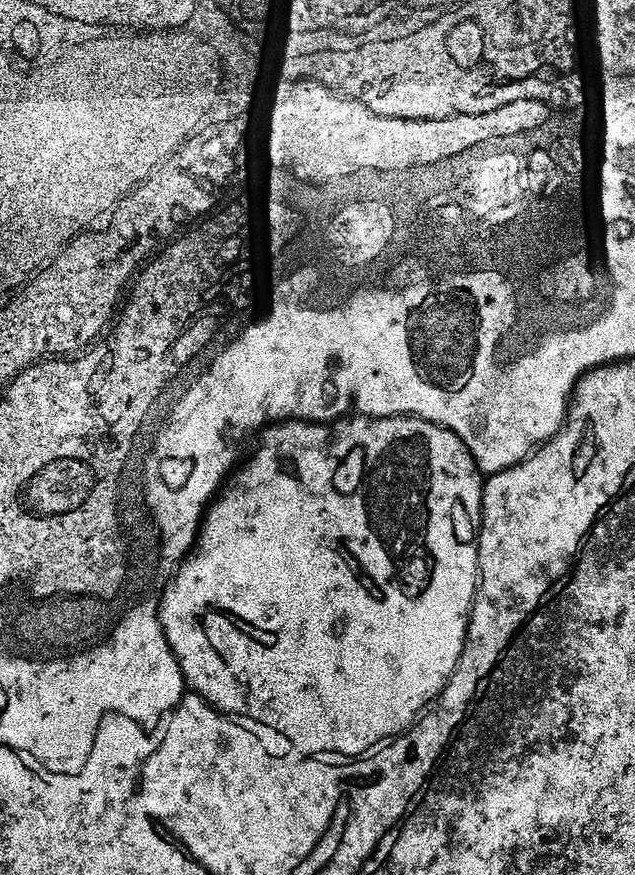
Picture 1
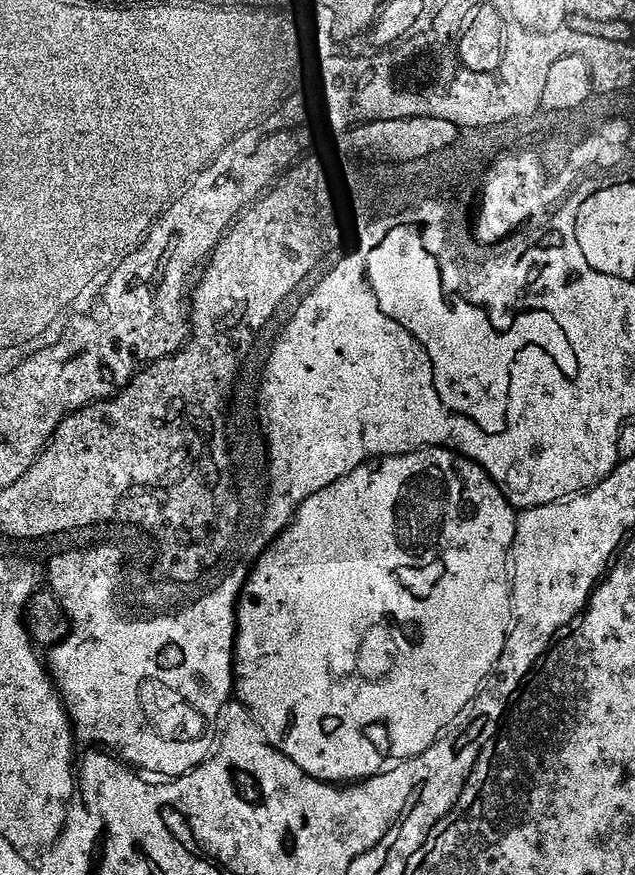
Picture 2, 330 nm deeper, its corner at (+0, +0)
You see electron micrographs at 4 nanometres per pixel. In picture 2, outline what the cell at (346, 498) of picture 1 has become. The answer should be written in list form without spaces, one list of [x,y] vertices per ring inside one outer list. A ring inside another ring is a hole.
[[[418,448],[410,452],[401,452],[398,456],[385,456],[379,462],[369,463],[367,466],[357,466],[347,475],[325,483],[321,496],[309,500],[304,512],[299,514],[295,525],[288,531],[284,540],[276,545],[267,555],[263,555],[258,570],[252,576],[252,584],[243,595],[240,603],[239,615],[241,617],[240,651],[238,667],[238,694],[241,705],[250,713],[251,719],[264,731],[264,739],[280,749],[284,756],[294,762],[304,772],[316,772],[319,776],[360,776],[360,772],[372,772],[388,752],[392,752],[394,759],[400,761],[400,752],[409,752],[413,756],[421,756],[425,750],[441,739],[440,731],[451,720],[456,719],[468,706],[473,703],[480,689],[484,686],[492,671],[500,661],[504,652],[504,643],[508,640],[510,631],[510,617],[512,616],[512,589],[510,587],[510,553],[512,539],[516,536],[517,513],[510,503],[509,497],[500,490],[499,484],[484,471],[483,468],[472,463],[471,460],[455,453],[451,448]]]

